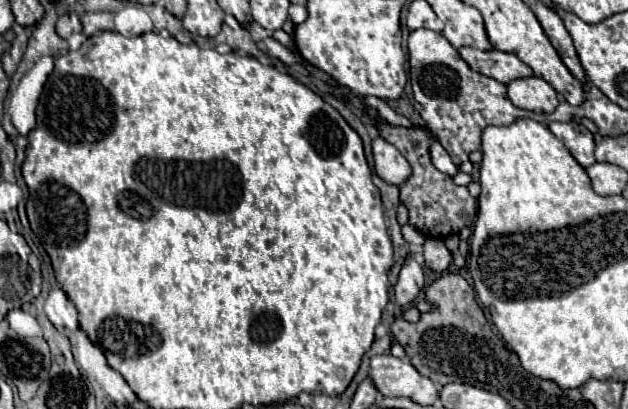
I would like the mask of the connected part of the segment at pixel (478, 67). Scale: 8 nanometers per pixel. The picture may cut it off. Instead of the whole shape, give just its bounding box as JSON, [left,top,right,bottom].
[459,48,533,84]

